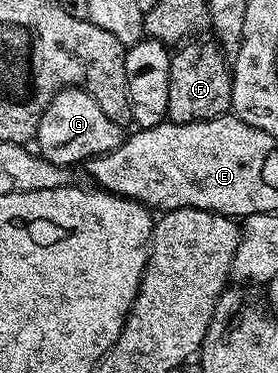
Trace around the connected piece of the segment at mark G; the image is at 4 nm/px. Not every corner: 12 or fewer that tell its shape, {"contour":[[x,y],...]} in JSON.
{"contour":[[86,89],[43,111],[35,145],[73,167],[121,146],[122,126]]}

